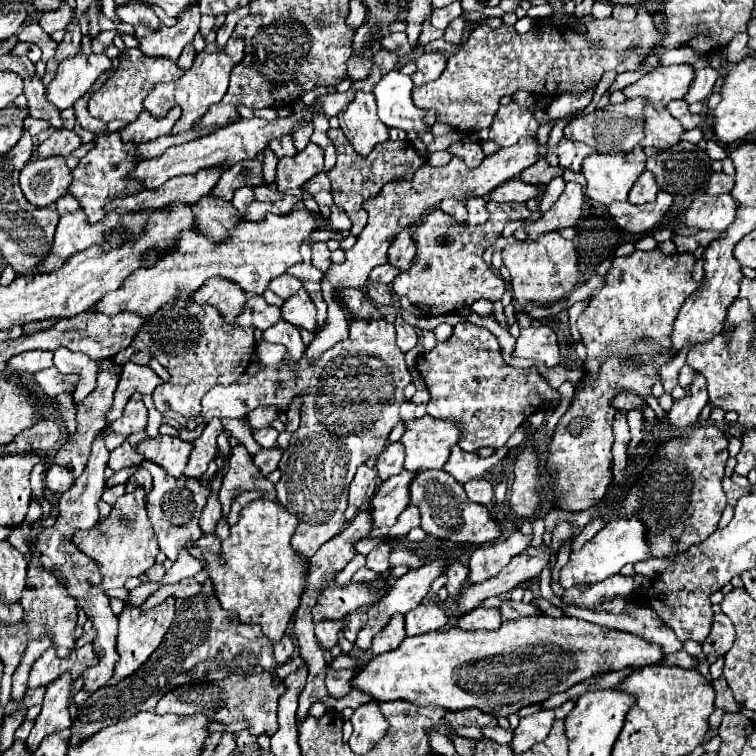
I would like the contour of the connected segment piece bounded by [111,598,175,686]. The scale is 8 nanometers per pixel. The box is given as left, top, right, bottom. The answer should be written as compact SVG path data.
M169 598L161 606L155 606L155 608L147 610L147 612L143 612L141 608L123 608L123 612L119 616L119 634L117 634L117 652L119 652L121 660L115 666L115 674L111 678L111 686L119 684L119 680L125 680L143 662L147 662L147 658L161 644L165 632L169 630L169 626L173 622L173 616L175 616L175 600L173 598Z

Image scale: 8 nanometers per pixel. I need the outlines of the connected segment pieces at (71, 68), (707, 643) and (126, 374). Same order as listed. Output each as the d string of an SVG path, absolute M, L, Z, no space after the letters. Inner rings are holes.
M77 54L59 64L57 76L47 86L45 98L61 112L71 108L77 98L81 98L93 82L111 68L111 60L105 54Z
M717 612L713 616L711 634L707 636L707 640L703 640L701 648L707 656L707 660L713 664L717 658L721 658L729 652L733 640L735 640L735 628L733 628L731 620L723 612Z
M127 362L127 364L123 366L121 380L119 380L119 384L117 384L117 390L115 390L113 406L111 406L111 410L107 412L105 422L107 422L107 424L115 422L115 420L123 414L123 408L125 408L127 400L129 400L135 392L153 394L153 390L155 390L159 384L163 384L163 380L161 380L149 366L139 366L139 364Z

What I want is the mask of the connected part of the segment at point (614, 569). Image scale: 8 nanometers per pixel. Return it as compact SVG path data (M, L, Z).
M637 516L631 520L617 518L617 520L611 520L603 530L599 530L595 534L595 538L591 538L587 544L583 544L583 548L571 552L569 562L561 568L559 584L565 590L571 586L585 588L589 584L601 582L613 574L617 574L625 564L637 564L647 558L649 558L649 546L645 542L645 526L641 524L641 520Z

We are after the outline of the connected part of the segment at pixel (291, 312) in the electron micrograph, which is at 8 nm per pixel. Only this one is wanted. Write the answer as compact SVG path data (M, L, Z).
M299 290L297 294L289 296L283 306L281 306L281 312L283 312L283 318L297 326L297 328L305 328L309 332L315 330L315 316L317 316L317 310L309 298L309 294L305 290Z

